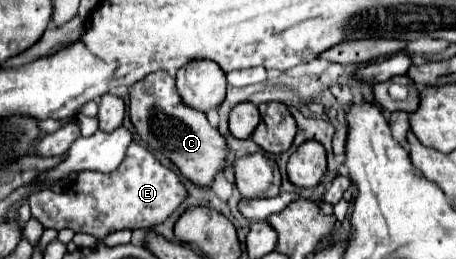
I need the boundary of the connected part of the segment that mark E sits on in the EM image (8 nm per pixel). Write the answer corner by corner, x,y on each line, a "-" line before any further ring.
132,143
126,149
126,157
114,173
86,171
78,173
76,183
62,191
38,191
28,203
32,217
42,223
42,227
64,229
70,227
76,233
90,233
96,239
104,239
112,231
120,229
148,229
162,223
176,207
184,201
186,187
176,177
174,171
160,165
160,161
140,143

